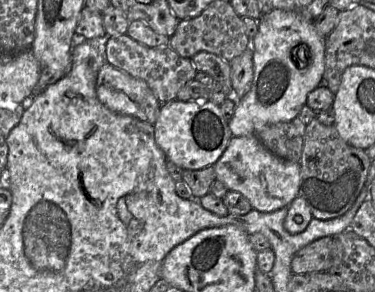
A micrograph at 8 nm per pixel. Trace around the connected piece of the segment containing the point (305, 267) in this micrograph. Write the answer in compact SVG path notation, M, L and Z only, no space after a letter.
M333 236L319 238L297 251L291 262L293 274L327 271L332 262Z

